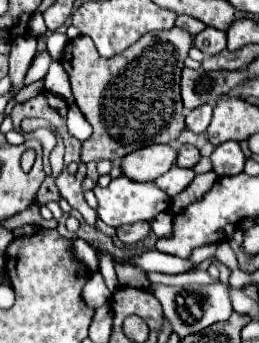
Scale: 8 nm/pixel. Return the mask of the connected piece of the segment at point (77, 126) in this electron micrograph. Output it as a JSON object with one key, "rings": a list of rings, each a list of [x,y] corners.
{"rings":[[[70,106],[68,110],[68,132],[80,142],[88,140],[92,134],[92,126],[84,120],[84,116],[80,116],[80,110],[76,106]]]}

